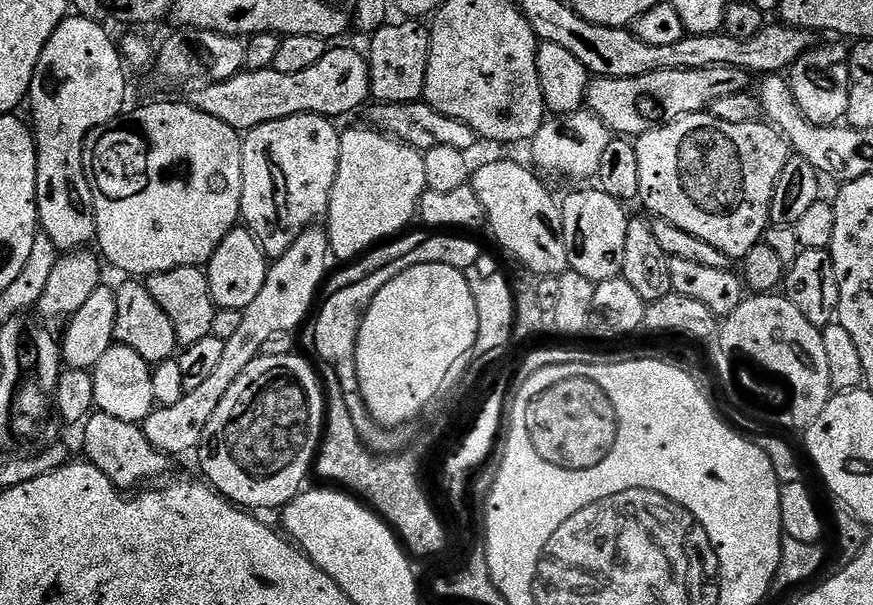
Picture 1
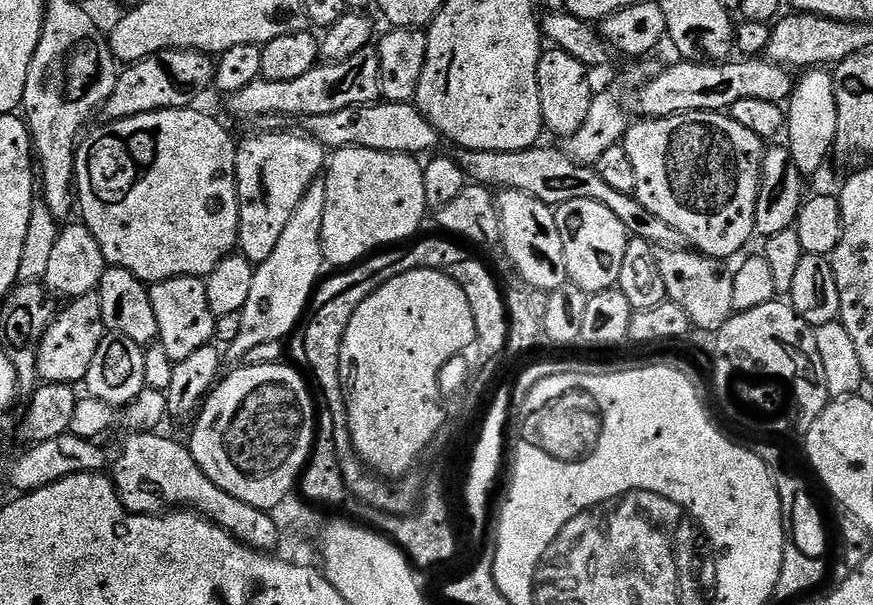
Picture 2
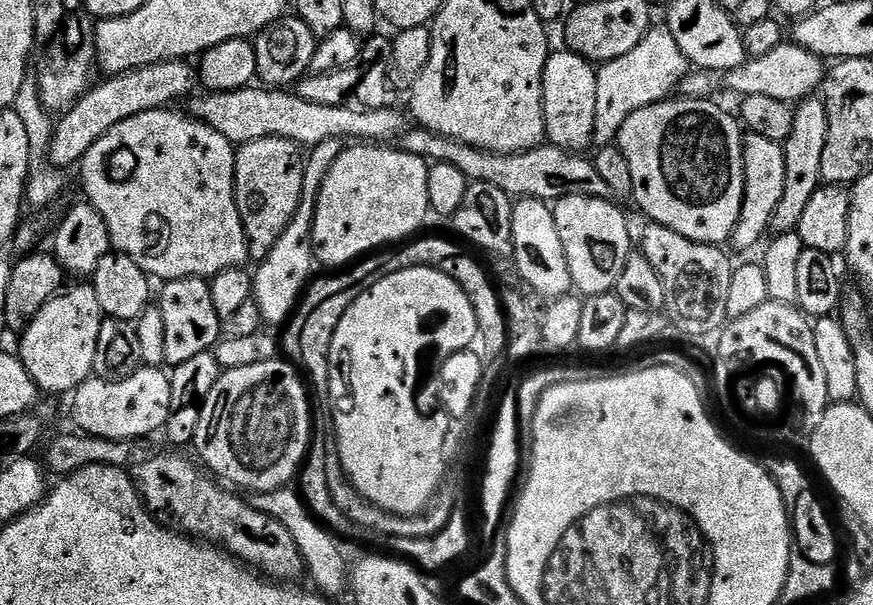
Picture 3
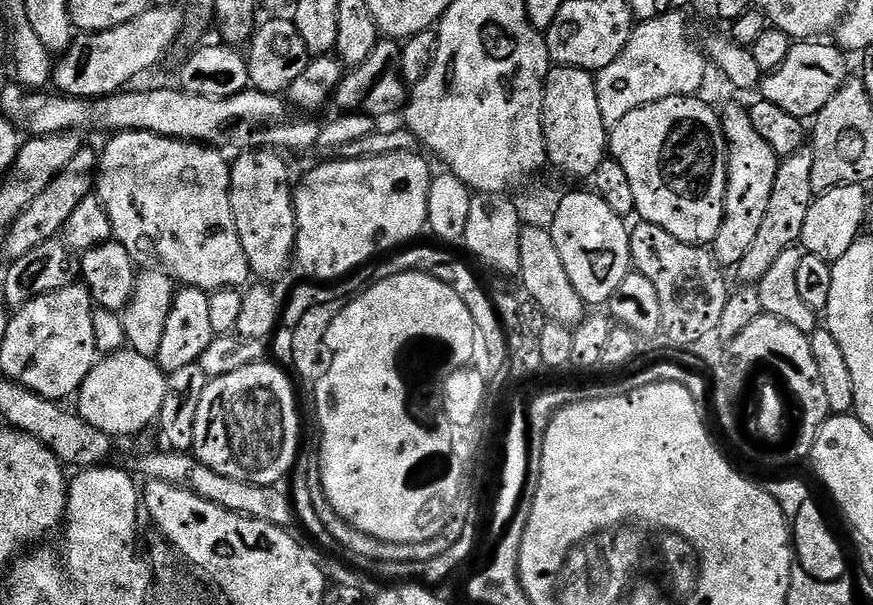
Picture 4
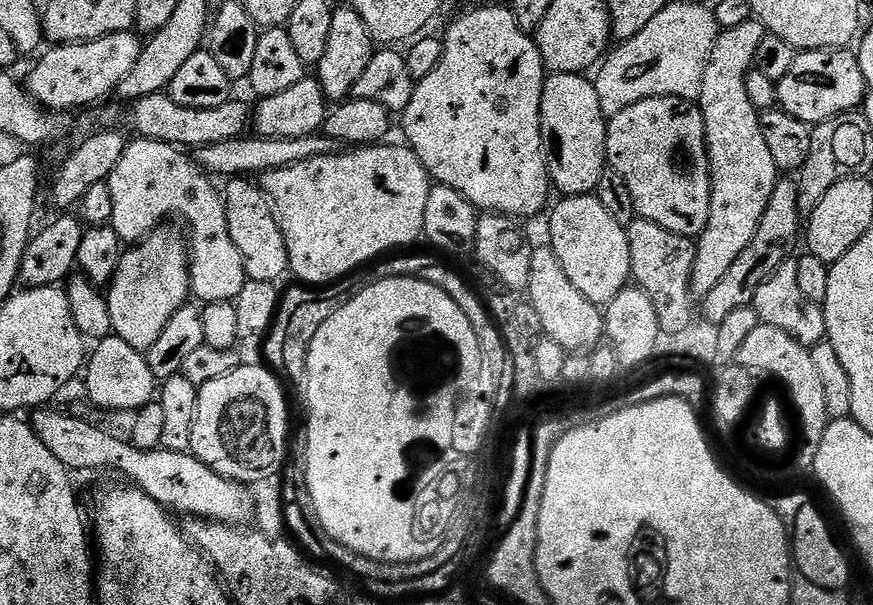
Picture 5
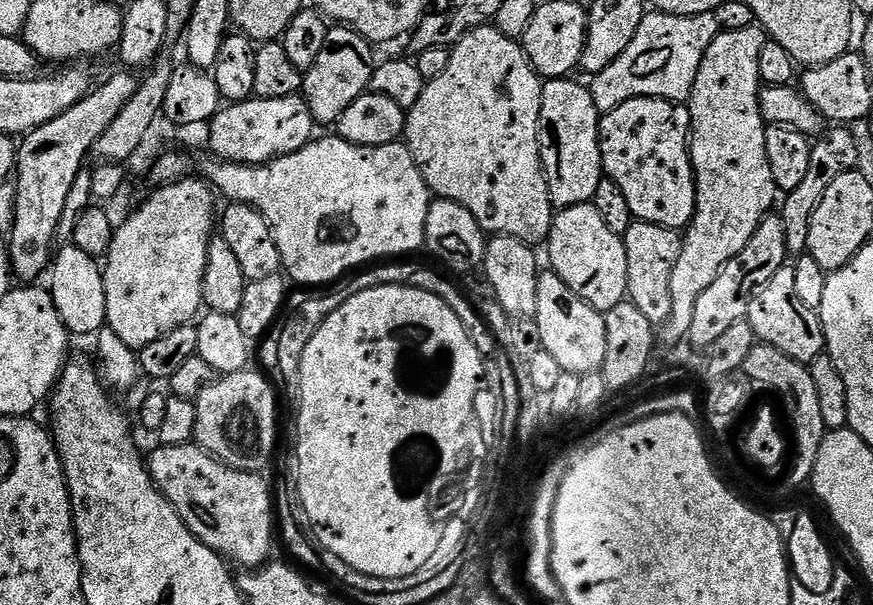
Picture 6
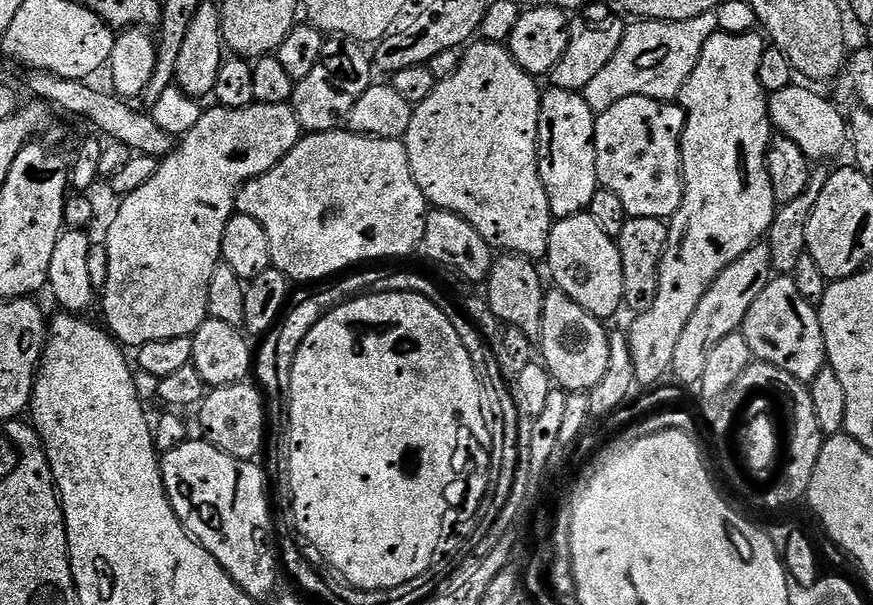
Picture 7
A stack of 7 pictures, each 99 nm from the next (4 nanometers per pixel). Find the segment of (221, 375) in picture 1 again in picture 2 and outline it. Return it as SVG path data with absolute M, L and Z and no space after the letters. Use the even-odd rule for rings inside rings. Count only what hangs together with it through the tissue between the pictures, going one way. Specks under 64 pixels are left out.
M318 178L302 194L302 202L298 202L298 210L294 210L294 218L286 230L282 230L282 238L278 238L278 246L274 246L270 258L266 262L255 265L254 282L250 282L250 298L246 298L244 311L240 313L242 327L238 330L238 338L227 345L226 356L232 362L244 362L250 350L266 342L284 342L287 336L305 319L310 301L321 283L320 271L326 268L324 251L322 250L322 218L326 214L326 186L323 179Z

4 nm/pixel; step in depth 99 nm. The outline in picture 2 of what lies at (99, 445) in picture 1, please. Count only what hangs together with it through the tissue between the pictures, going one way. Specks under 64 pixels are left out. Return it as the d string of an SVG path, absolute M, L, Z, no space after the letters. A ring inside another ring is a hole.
M133 431L125 435L124 445L120 448L120 453L114 456L110 464L110 479L112 485L116 487L118 498L122 502L125 512L133 514L156 514L161 511L160 504L172 504L168 506L179 506L201 515L206 520L212 521L225 528L231 536L241 540L243 544L248 544L251 548L261 550L272 550L276 548L279 540L278 530L272 521L271 515L263 508L246 506L246 502L238 502L226 490L222 490L198 466L198 462L192 456L191 447L179 444L176 440L171 440L168 436L158 436L155 431Z

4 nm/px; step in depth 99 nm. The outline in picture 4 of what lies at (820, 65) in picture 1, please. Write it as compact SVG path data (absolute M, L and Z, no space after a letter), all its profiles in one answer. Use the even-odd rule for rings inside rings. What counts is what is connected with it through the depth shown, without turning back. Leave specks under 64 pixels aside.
M805 146L794 154L780 160L780 169L774 178L774 191L770 194L770 203L766 205L766 214L762 218L762 227L754 237L748 253L742 262L736 265L734 275L744 286L759 285L760 280L774 266L782 255L782 250L790 250L800 244L802 226L806 223L806 213L810 211L814 199L810 177L814 170L814 154L811 147Z

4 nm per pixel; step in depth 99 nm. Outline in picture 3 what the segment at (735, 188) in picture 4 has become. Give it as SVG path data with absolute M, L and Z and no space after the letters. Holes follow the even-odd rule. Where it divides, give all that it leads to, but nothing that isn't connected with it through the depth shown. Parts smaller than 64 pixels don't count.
M745 135L742 214L738 218L738 226L734 226L734 234L730 241L731 247L736 247L740 252L748 252L760 239L763 241L769 235L774 210L778 210L778 202L782 202L782 189L786 186L785 180L786 158L783 147L779 144L772 144L761 136Z

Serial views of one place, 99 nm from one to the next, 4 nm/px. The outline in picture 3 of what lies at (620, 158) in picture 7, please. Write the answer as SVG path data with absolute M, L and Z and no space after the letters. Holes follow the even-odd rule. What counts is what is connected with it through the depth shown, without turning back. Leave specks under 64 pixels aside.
M669 98L661 104L651 104L626 118L622 122L622 130L618 137L618 147L622 154L626 154L626 162L630 165L630 175L634 177L634 190L632 191L632 200L649 217L651 223L661 224L678 234L682 238L690 238L699 244L715 244L724 246L731 241L734 234L734 226L738 226L738 218L742 214L742 198L744 197L744 136L742 135L741 125L738 123L735 115L727 116L720 108L715 108L708 98Z

